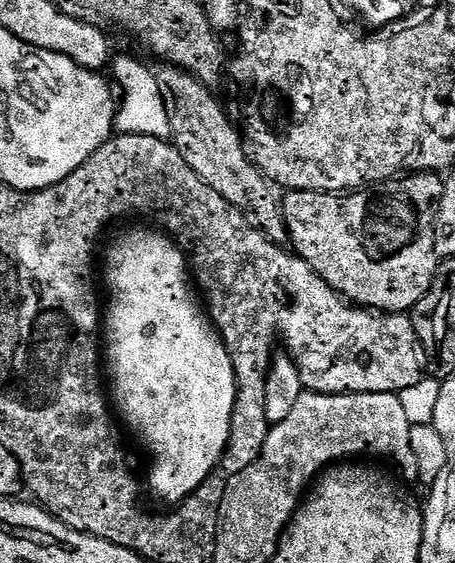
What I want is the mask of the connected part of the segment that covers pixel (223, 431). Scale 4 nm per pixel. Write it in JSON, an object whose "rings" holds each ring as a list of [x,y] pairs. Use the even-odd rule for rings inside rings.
{"rings":[[[138,228],[135,232],[124,233],[106,256],[110,305],[106,304],[104,308],[104,360],[106,364],[110,363],[108,388],[117,415],[126,419],[125,427],[138,432],[154,455],[150,488],[160,499],[170,503],[167,505],[177,506],[213,474],[226,455],[238,383],[234,377],[234,364],[221,336],[207,313],[197,312],[190,301],[192,280],[182,249],[169,235],[153,231]]]}

